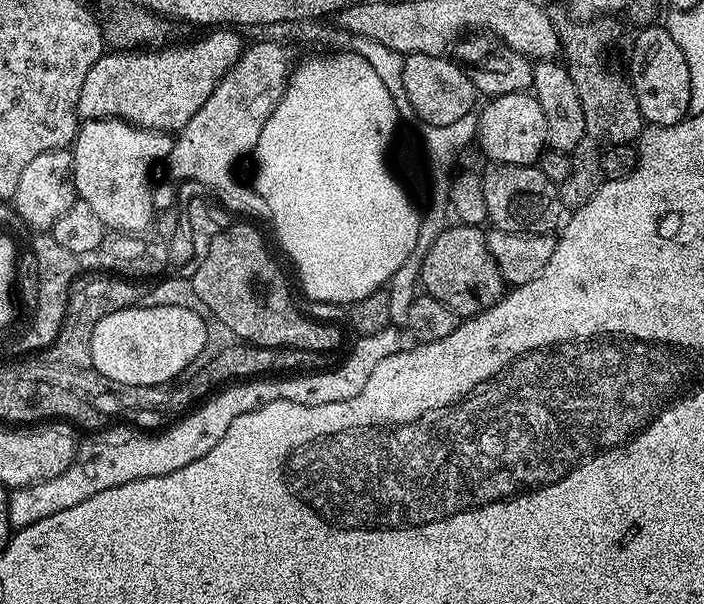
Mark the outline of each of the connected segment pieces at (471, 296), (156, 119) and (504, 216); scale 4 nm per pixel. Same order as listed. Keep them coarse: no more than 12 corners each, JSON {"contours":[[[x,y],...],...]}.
{"contours":[[[451,226],[422,261],[427,295],[460,318],[506,281],[479,227]],[[232,30],[112,50],[77,117],[179,133],[234,66]],[[539,166],[483,173],[487,219],[520,236],[557,231],[558,185]]]}

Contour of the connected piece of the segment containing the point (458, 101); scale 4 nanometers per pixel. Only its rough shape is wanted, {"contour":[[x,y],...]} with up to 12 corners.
{"contour":[[404,56],[415,119],[450,126],[478,104],[471,75],[444,59]]}

